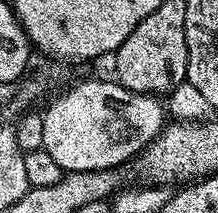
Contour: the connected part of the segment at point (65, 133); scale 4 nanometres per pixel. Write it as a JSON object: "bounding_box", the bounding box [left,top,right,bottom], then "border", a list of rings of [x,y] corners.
{"bounding_box":[41,79,165,173],"border":[[[114,79],[108,80],[83,80],[80,84],[72,83],[66,90],[60,91],[54,97],[56,99],[43,112],[43,140],[41,146],[53,158],[53,162],[57,162],[57,166],[61,166],[64,173],[68,172],[100,172],[106,168],[113,168],[116,170],[122,169],[123,163],[134,161],[135,157],[139,155],[143,149],[148,148],[151,143],[159,136],[160,132],[165,127],[165,119],[163,120],[163,103],[164,101],[157,96],[146,96],[144,92],[134,92],[125,86],[121,86]]]}

